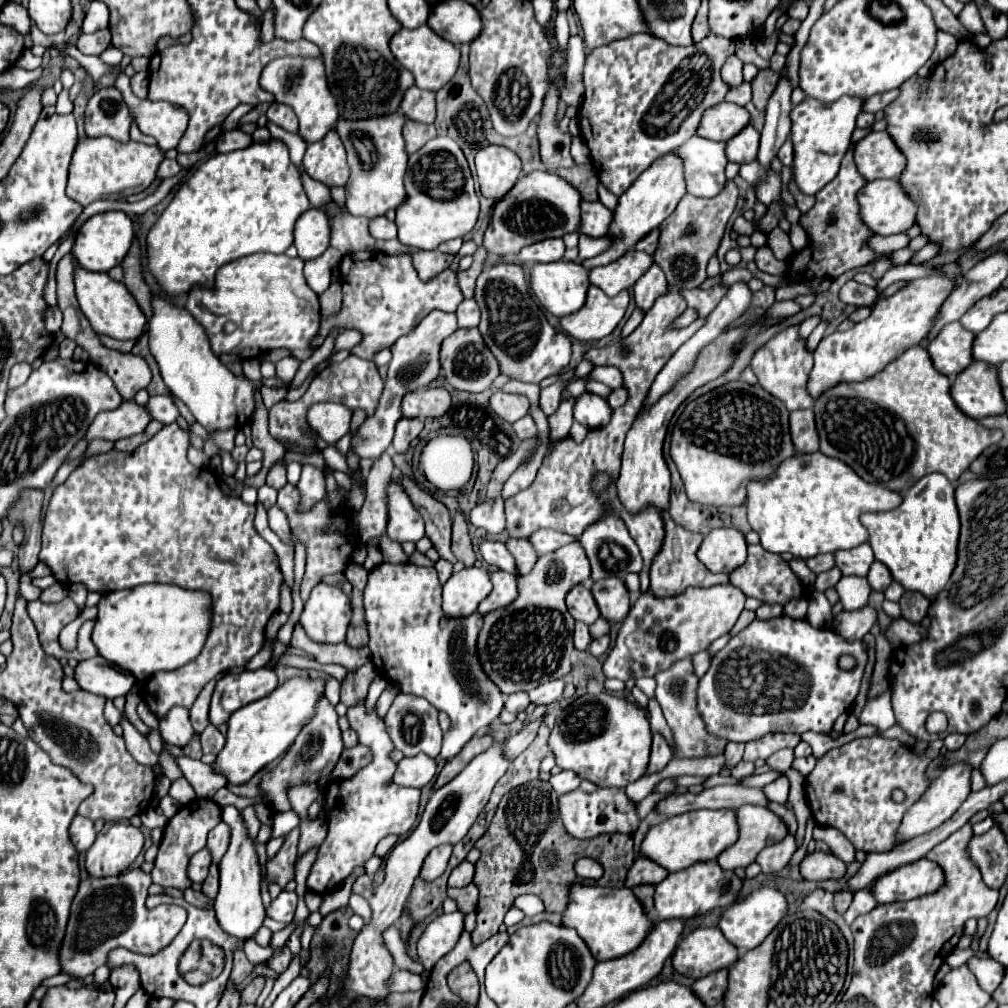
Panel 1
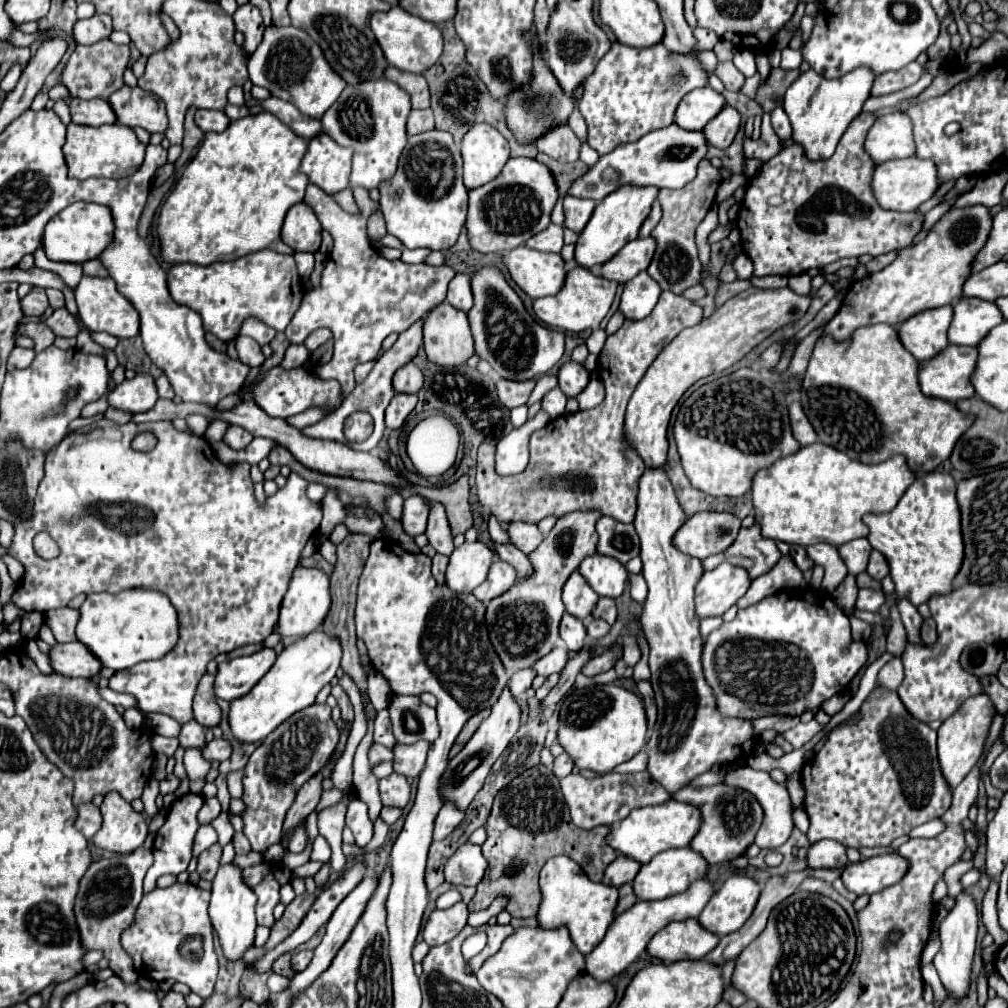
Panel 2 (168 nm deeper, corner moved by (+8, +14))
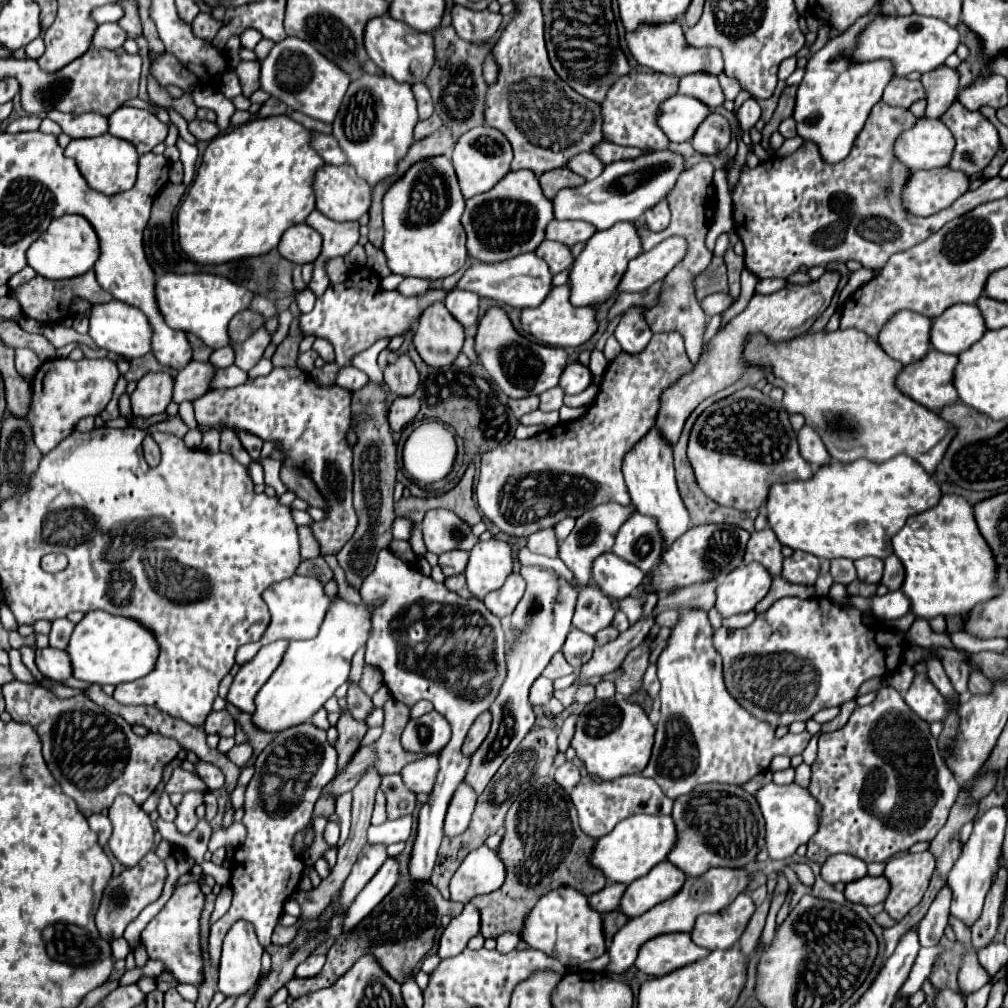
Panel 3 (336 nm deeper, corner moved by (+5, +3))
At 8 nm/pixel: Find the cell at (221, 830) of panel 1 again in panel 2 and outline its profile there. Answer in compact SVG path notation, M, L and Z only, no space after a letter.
M209 798L205 800L203 808L199 810L199 824L209 824L213 818L217 818L221 812L221 804L217 798Z

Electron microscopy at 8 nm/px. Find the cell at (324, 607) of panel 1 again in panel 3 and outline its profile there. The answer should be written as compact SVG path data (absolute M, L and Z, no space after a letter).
M294 575L290 579L284 579L280 583L270 585L264 591L264 601L270 609L272 615L272 623L266 629L264 637L260 639L260 645L268 645L274 643L278 639L286 639L286 641L300 641L300 639L312 639L316 637L320 623L324 621L324 615L330 607L330 599L324 591L324 585L320 579L316 577L302 577L302 575Z

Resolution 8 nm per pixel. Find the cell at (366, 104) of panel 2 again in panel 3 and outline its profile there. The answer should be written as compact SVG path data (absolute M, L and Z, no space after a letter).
M360 75L348 87L342 107L332 123L332 135L340 149L346 153L348 163L356 167L356 173L376 187L380 181L396 175L398 161L402 161L414 143L414 127L418 123L416 99L410 85L398 83L388 75Z

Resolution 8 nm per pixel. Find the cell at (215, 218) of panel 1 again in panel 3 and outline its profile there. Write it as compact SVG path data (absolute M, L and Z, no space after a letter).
M286 115L250 119L210 141L204 151L198 173L178 209L178 245L198 265L222 265L240 257L264 255L278 247L282 233L306 221L314 211L312 177L324 165L322 157L310 147L310 131Z

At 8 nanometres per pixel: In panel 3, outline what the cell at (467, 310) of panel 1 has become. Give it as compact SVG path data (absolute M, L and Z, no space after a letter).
M452 289L446 297L446 307L448 311L464 325L464 327L472 327L478 321L478 303L480 297L472 291L460 291L460 289Z

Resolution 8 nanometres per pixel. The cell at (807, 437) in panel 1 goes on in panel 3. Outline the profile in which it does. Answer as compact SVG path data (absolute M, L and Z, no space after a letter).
M804 425L798 431L798 445L800 445L800 453L802 457L814 467L818 469L820 465L826 465L830 461L828 451L824 449L824 443L820 441L820 437L816 437L816 431L810 429L808 425Z

